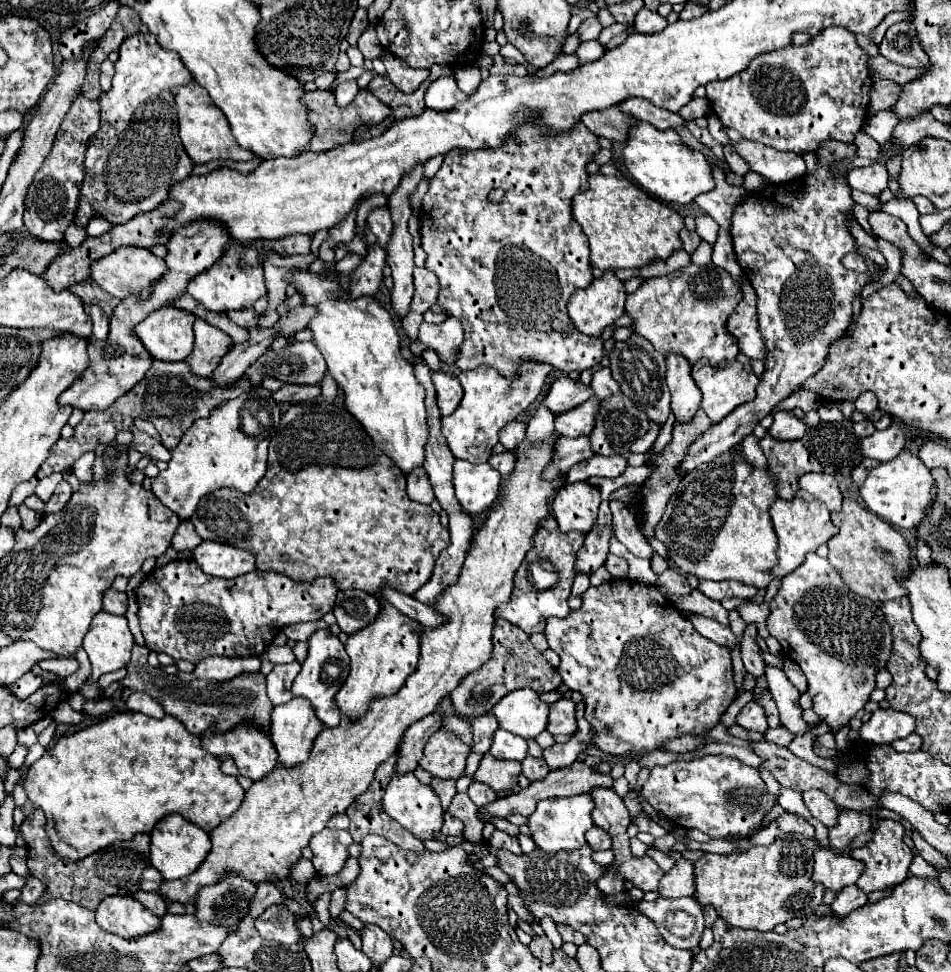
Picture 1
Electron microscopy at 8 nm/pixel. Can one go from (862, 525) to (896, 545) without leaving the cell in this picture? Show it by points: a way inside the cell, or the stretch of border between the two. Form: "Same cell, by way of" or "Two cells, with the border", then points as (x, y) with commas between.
Same cell, by way of (879, 535)

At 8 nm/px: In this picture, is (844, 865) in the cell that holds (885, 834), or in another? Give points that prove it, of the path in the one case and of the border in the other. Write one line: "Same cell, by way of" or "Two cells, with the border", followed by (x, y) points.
Two cells, with the border (850, 853), (853, 859), (863, 862), (864, 865), (864, 872), (862, 872), (856, 884)

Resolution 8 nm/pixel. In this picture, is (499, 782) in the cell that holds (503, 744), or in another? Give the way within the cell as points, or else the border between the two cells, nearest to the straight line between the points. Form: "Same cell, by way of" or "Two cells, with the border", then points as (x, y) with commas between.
Two cells, with the border (489, 752), (491, 754), (491, 757), (497, 758), (498, 760), (516, 761), (521, 763)

